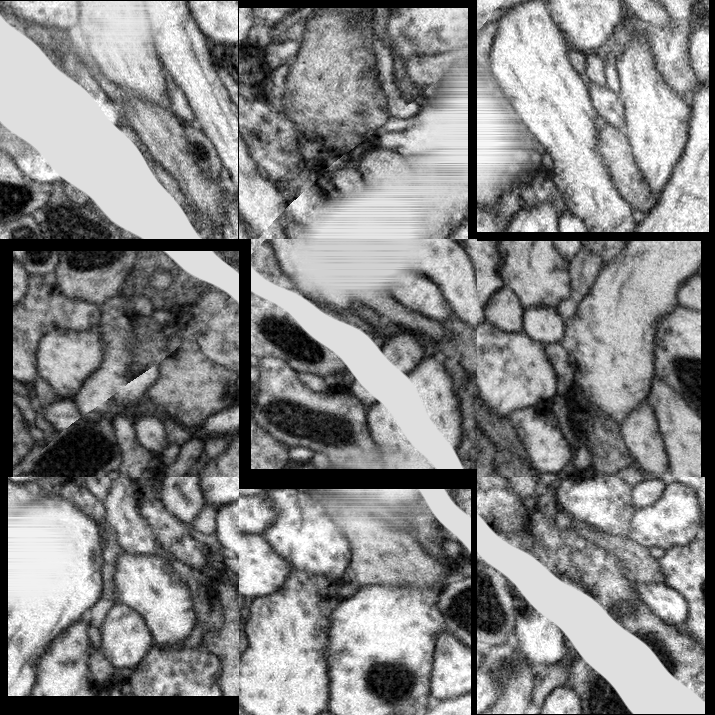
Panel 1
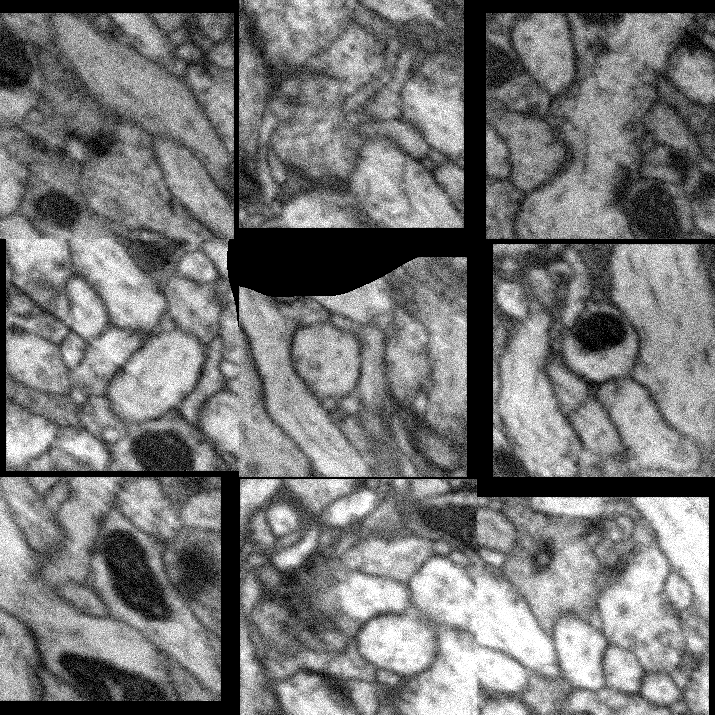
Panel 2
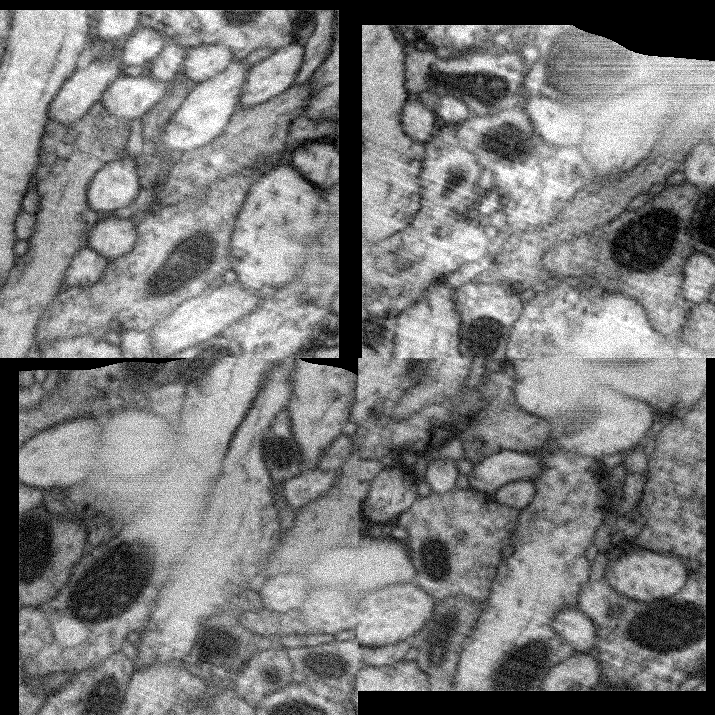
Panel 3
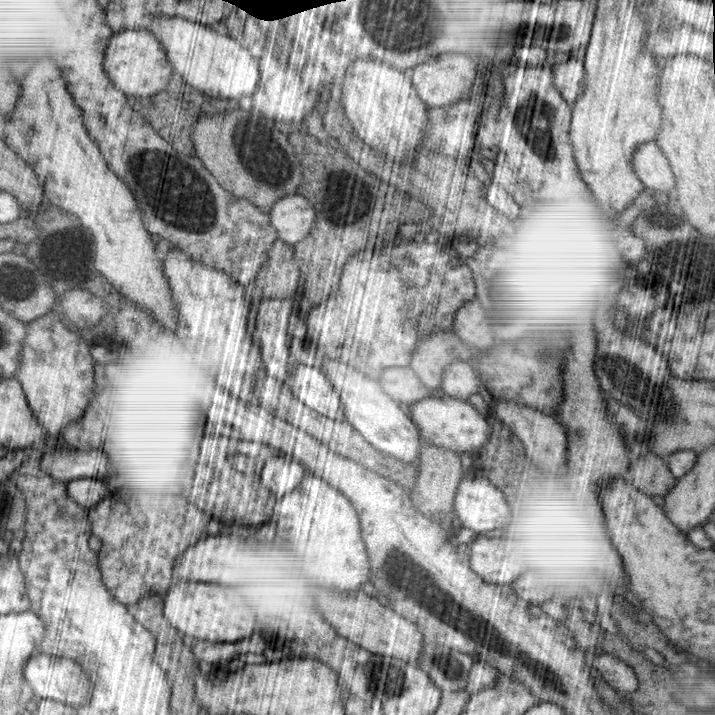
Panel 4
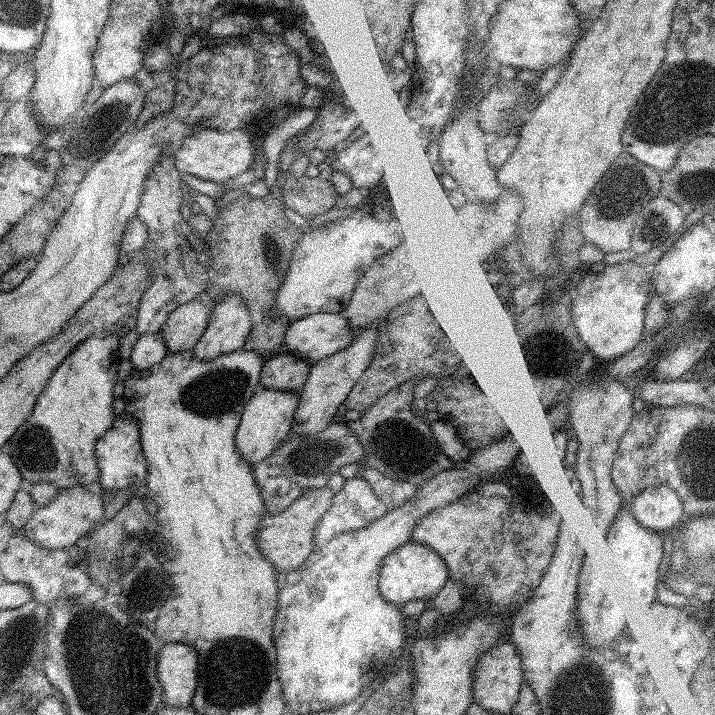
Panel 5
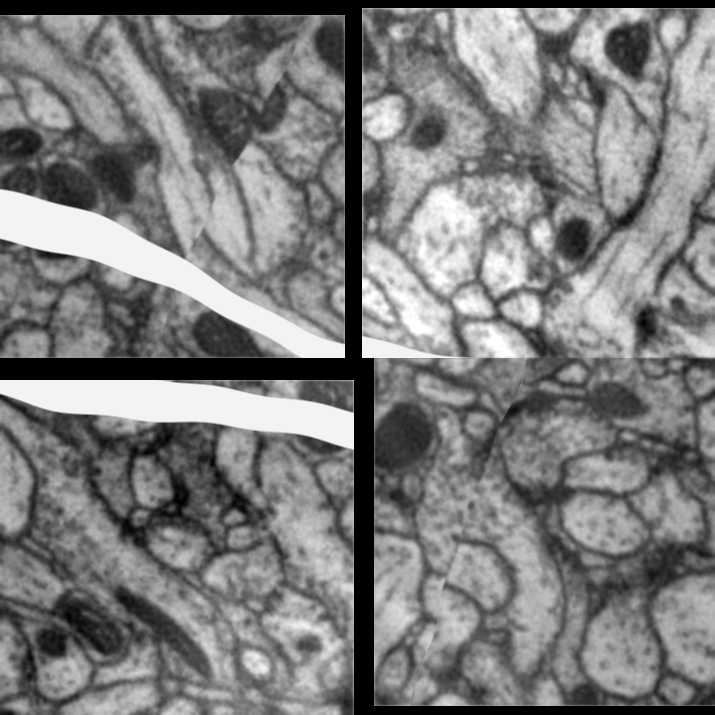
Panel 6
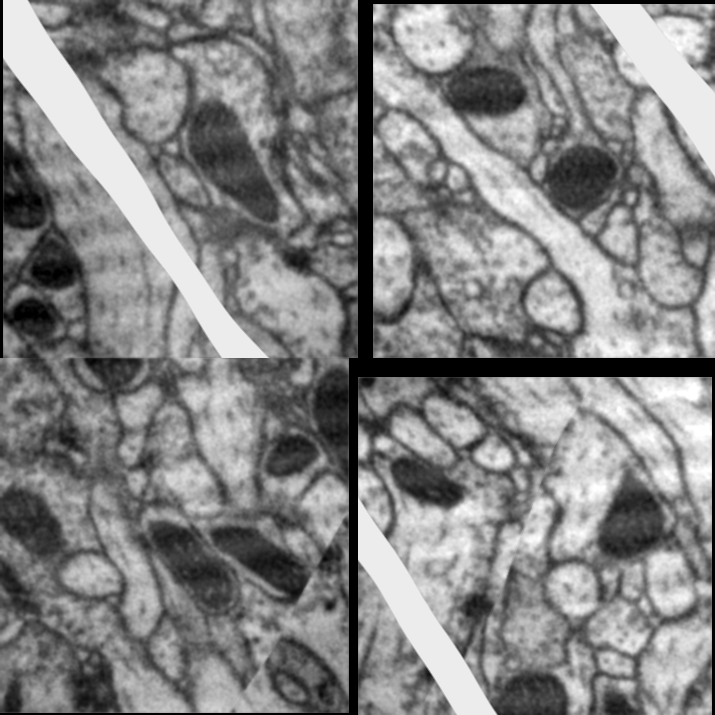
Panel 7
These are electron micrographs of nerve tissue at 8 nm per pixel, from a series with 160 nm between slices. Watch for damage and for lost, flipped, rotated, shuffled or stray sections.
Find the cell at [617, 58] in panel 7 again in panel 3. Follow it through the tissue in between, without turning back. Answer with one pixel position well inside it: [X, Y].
[266, 79]

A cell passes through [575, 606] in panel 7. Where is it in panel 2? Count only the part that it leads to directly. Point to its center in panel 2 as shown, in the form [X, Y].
[32, 360]

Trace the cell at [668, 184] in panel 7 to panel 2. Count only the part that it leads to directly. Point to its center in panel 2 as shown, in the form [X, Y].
[191, 184]

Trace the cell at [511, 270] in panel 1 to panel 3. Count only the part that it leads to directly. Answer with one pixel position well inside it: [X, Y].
[164, 68]

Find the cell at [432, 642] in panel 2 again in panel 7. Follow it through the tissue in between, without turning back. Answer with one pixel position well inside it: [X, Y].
[551, 302]

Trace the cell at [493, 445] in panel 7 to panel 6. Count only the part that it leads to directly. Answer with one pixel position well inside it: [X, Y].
[525, 309]

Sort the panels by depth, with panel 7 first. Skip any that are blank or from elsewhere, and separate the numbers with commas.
7, 5, 2, 1, 6, 4, 3

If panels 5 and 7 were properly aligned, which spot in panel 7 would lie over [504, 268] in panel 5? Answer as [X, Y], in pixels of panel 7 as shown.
[543, 9]

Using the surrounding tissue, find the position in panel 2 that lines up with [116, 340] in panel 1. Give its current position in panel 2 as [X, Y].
[35, 168]

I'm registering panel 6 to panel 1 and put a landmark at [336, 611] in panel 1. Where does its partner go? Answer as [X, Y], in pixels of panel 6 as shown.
[678, 577]

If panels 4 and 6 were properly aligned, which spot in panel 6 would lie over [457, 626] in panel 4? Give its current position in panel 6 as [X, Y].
[123, 602]

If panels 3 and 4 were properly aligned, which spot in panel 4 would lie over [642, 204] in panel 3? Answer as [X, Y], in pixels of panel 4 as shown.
[346, 153]

